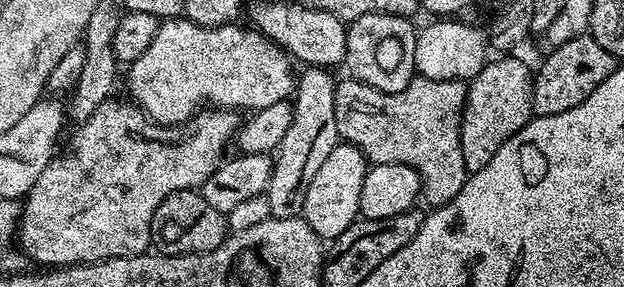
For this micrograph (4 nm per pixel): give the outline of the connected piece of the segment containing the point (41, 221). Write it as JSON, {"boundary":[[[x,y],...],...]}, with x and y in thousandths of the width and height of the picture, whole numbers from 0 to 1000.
{"boundary":[[[176,341],[162,355],[162,369],[155,369],[155,383],[149,383],[149,397],[143,397],[143,411],[122,443],[127,449],[114,474],[114,530],[104,533],[103,544],[90,540],[87,554],[82,554],[72,578],[72,592],[67,592],[66,606],[61,610],[50,659],[45,662],[40,707],[34,725],[34,749],[27,770],[27,840],[30,836],[32,857],[37,861],[38,885],[46,902],[58,906],[63,916],[58,923],[154,920],[159,906],[179,906],[189,892],[220,892],[234,882],[244,861],[242,777],[245,774],[245,746],[252,746],[252,718],[258,718],[258,704],[264,704],[264,690],[271,690],[274,669],[296,669],[324,648],[329,620],[335,620],[340,582],[349,575],[359,554],[361,533],[357,526],[362,523],[364,498],[369,488],[372,498],[378,484],[386,429],[386,404],[381,387],[369,376],[338,376],[308,404],[298,432],[274,443],[236,439],[242,446],[229,449],[223,446],[224,380],[215,359],[202,359],[196,362],[188,341]]]}

